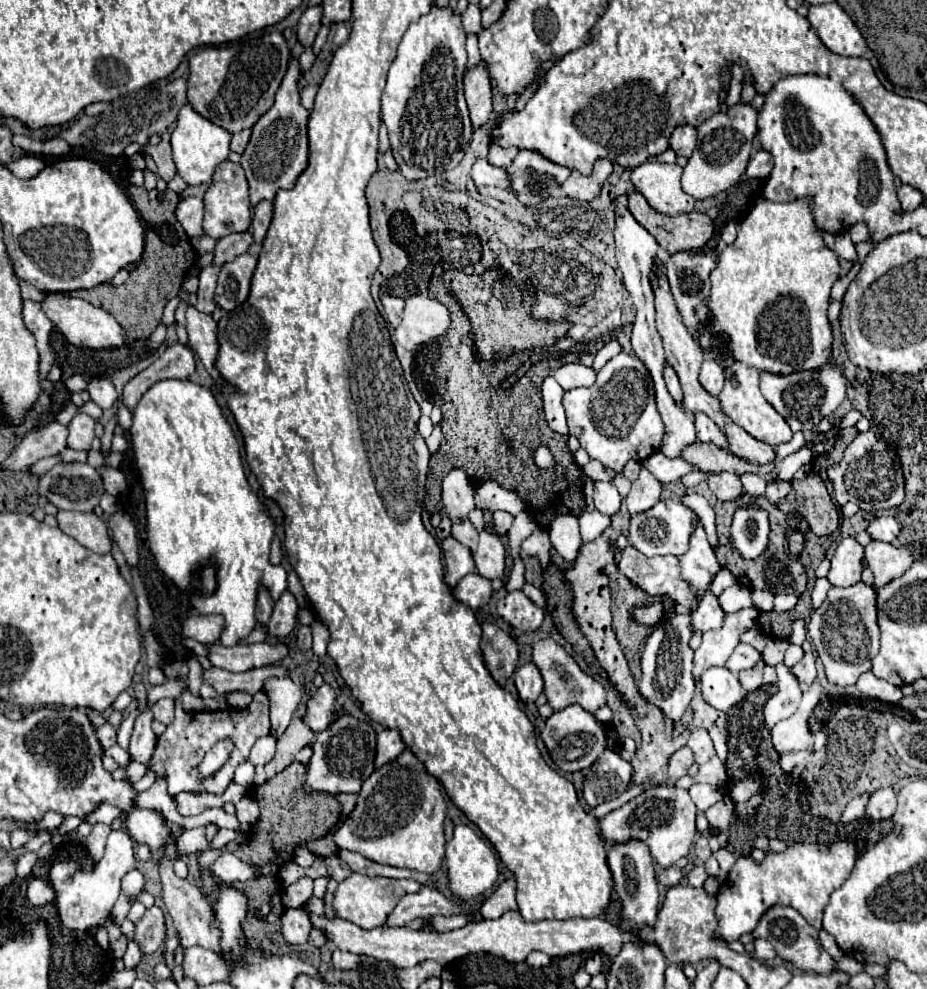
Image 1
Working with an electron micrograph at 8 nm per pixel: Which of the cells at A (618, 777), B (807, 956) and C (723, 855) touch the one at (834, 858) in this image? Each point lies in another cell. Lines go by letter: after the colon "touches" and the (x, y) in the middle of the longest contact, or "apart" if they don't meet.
A: apart
B: touches (790, 907)
C: touches (730, 870)

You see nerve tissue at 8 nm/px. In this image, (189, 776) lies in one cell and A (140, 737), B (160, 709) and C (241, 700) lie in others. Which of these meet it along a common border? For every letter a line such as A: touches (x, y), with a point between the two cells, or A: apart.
A: touches (152, 752)
B: touches (174, 713)
C: touches (245, 707)

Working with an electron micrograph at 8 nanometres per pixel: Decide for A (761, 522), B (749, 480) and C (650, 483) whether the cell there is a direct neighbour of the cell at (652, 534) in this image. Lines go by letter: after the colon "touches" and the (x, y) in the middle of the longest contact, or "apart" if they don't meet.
A: apart
B: apart
C: touches (647, 509)

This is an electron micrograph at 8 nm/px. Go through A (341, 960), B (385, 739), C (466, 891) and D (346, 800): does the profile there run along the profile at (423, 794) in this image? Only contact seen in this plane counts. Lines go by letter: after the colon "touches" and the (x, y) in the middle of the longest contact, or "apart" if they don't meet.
A: apart
B: touches (391, 759)
C: touches (445, 852)
D: touches (352, 810)

